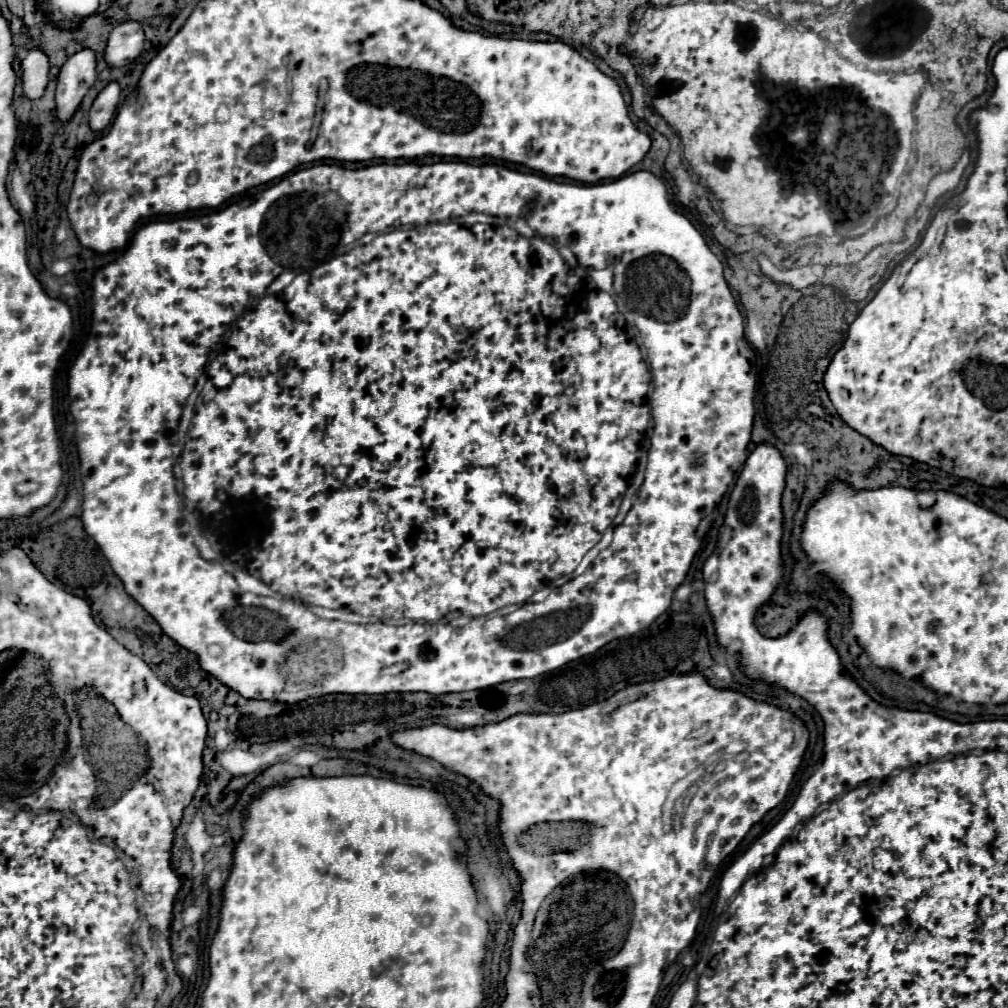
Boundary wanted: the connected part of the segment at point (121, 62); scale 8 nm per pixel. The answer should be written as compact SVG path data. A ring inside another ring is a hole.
M126 21L114 27L108 37L104 61L108 67L124 67L132 63L144 47L144 31L136 21Z

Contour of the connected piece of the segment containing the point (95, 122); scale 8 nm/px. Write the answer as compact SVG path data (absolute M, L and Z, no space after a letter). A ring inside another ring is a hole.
M110 83L94 101L92 109L90 109L90 129L100 133L104 131L110 121L116 115L120 103L120 85L118 83Z

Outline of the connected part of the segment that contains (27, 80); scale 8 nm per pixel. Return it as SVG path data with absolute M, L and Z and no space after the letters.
M40 49L28 51L22 59L22 93L26 99L40 99L48 83L48 59Z

